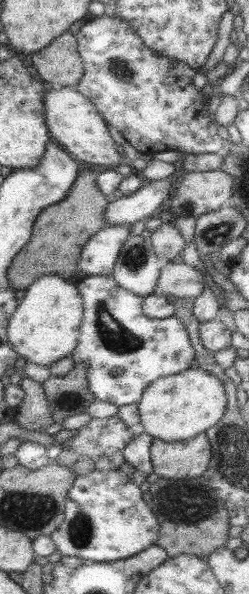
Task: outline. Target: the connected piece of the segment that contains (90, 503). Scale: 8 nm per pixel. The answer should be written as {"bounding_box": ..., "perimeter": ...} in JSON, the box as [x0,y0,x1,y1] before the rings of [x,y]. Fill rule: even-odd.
{"bounding_box":[51,468,160,562],"perimeter":[[[120,468],[95,469],[77,477],[67,500],[65,520],[51,533],[59,553],[92,561],[117,562],[154,546],[159,538],[160,523],[140,486]]]}

